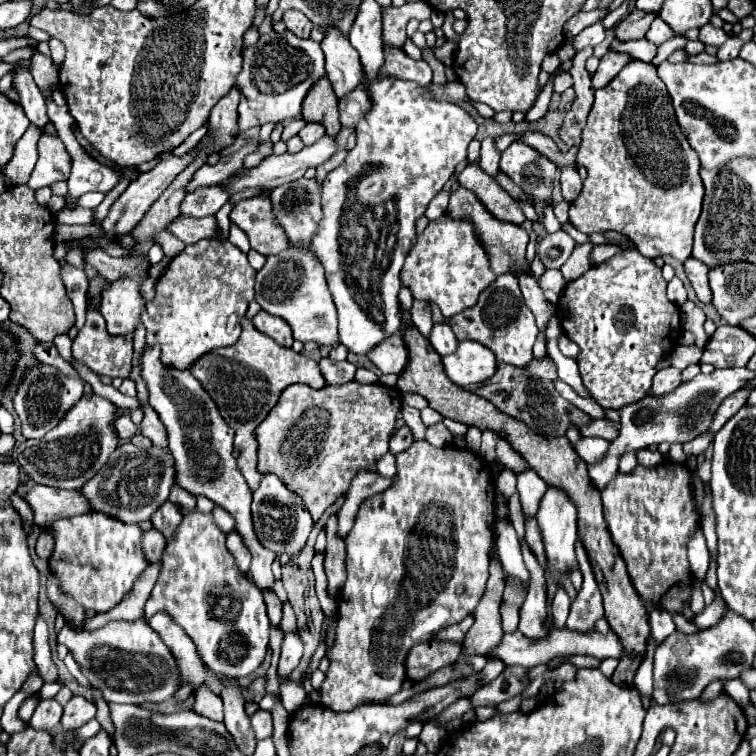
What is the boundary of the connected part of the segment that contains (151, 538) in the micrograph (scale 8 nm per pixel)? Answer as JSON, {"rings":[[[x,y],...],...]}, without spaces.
{"rings":[[[150,530],[142,536],[142,550],[146,552],[146,560],[150,560],[150,564],[156,564],[160,560],[164,546],[166,546],[166,538],[156,530]]]}

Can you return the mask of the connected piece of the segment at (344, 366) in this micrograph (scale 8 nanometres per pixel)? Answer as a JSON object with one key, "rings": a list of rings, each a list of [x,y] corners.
{"rings":[[[322,358],[320,360],[320,370],[322,370],[322,376],[326,378],[326,384],[346,384],[354,378],[357,367],[350,364],[348,360],[334,362],[330,358]]]}

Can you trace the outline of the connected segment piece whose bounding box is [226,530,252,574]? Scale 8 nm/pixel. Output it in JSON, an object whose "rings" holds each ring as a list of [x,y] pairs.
{"rings":[[[234,530],[234,532],[230,532],[228,536],[226,536],[226,548],[230,550],[230,554],[236,558],[236,564],[238,564],[238,568],[244,572],[244,574],[248,574],[248,568],[250,568],[250,550],[244,546],[244,542],[242,542],[242,538],[238,536],[238,532]]]}

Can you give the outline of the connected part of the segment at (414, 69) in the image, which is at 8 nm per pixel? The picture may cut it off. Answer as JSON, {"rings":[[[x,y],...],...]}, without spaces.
{"rings":[[[384,48],[386,50],[386,64],[382,74],[392,74],[402,80],[414,80],[422,86],[432,82],[432,70],[424,60],[412,60],[400,48]]]}

